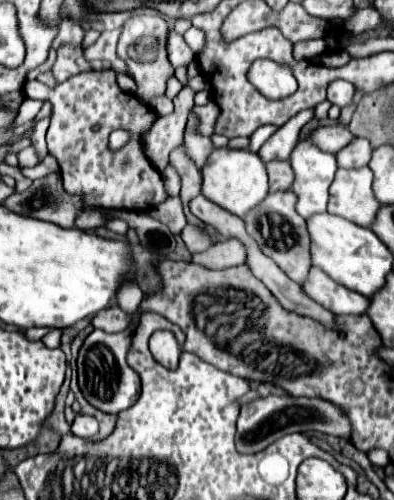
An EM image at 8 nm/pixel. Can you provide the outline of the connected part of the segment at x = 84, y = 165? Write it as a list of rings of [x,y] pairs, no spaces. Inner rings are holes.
[[[112,70],[80,72],[54,88],[40,84],[38,80],[28,80],[24,92],[26,96],[44,96],[54,106],[46,142],[49,153],[54,154],[62,166],[66,192],[82,196],[89,207],[140,212],[146,212],[168,198],[160,172],[152,168],[150,160],[144,156],[144,148],[138,142],[138,136],[150,128],[158,116],[136,96],[122,92]],[[94,126],[98,126],[98,130],[94,130]],[[118,128],[132,132],[132,140],[122,150],[112,152],[108,148],[108,136]]]

